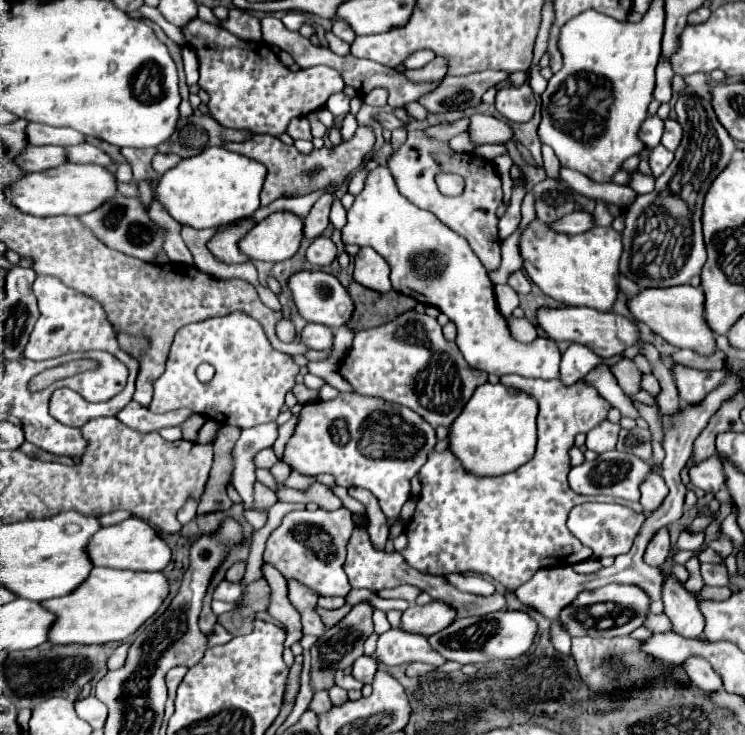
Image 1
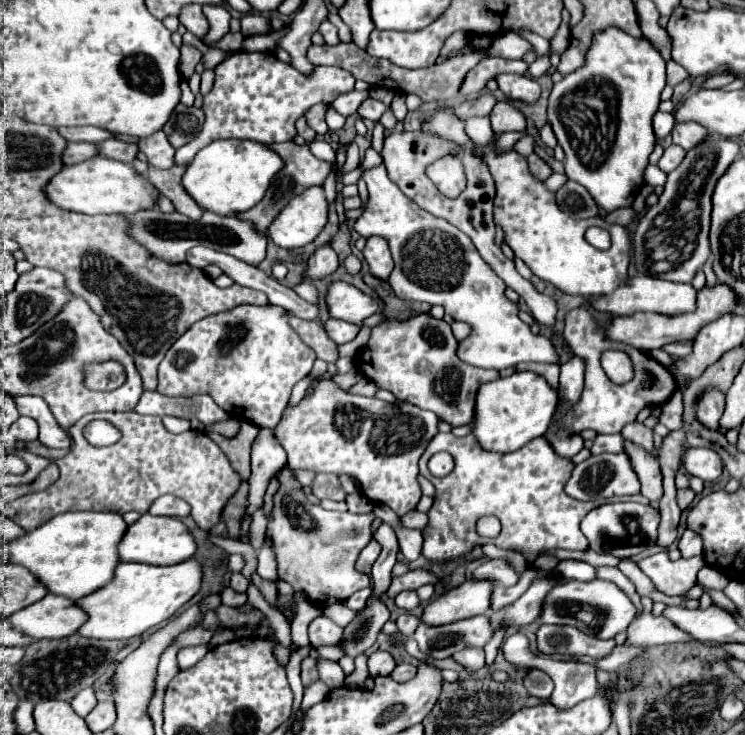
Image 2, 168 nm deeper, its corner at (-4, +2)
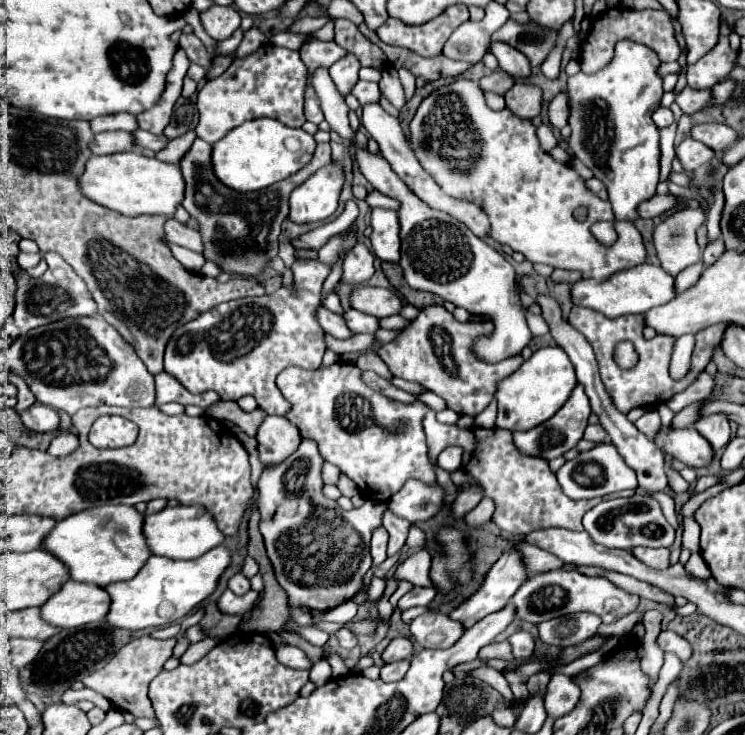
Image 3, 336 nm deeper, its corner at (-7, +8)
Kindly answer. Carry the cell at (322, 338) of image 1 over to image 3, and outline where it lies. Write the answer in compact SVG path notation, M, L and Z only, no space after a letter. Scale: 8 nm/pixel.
M349 310L349 312L345 312L345 322L347 322L347 326L351 328L351 330L379 330L379 318L375 318L375 316L369 316L369 314L363 314L363 312L359 312L359 310Z

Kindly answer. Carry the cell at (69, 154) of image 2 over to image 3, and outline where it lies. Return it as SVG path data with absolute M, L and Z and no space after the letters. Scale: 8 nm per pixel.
M99 132L91 142L93 154L117 154L135 150L135 138L131 132Z

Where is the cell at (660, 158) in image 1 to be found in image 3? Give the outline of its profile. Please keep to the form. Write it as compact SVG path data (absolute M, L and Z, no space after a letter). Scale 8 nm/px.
M693 138L683 140L683 142L675 148L675 152L677 152L677 158L681 160L683 168L689 170L689 172L707 166L707 164L715 158L715 152L713 152L709 146L705 146L703 142L697 142L697 140L693 140Z

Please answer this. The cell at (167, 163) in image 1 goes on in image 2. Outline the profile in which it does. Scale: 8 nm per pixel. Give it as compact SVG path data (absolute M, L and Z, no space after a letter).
M238 50L222 64L216 66L214 88L204 96L202 110L206 122L196 140L178 148L174 160L178 166L190 164L198 150L214 140L238 138L254 140L262 144L290 142L296 136L294 122L314 104L332 102L338 94L350 92L354 88L352 74L338 66L316 66L310 74L302 74L292 64L276 58L274 52L246 52Z

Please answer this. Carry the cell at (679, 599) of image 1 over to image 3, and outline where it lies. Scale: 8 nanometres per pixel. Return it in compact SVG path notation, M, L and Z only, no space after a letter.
M631 548L631 554L651 568L667 568L669 566L669 548Z

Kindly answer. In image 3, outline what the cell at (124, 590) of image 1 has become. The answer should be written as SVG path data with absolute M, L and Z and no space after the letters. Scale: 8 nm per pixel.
M223 544L195 560L151 556L151 560L147 560L147 564L141 568L139 576L131 578L129 582L115 582L107 586L107 592L111 594L111 612L107 614L107 622L125 630L143 630L149 626L159 628L173 624L193 612L217 590L219 578L229 568L229 564L231 552Z

